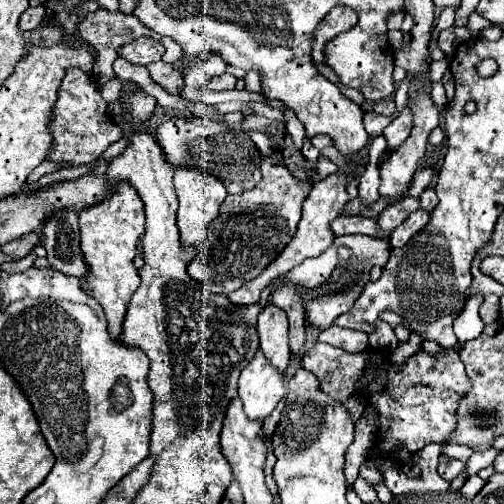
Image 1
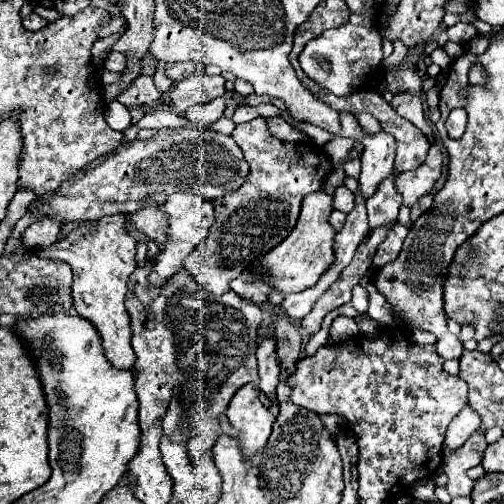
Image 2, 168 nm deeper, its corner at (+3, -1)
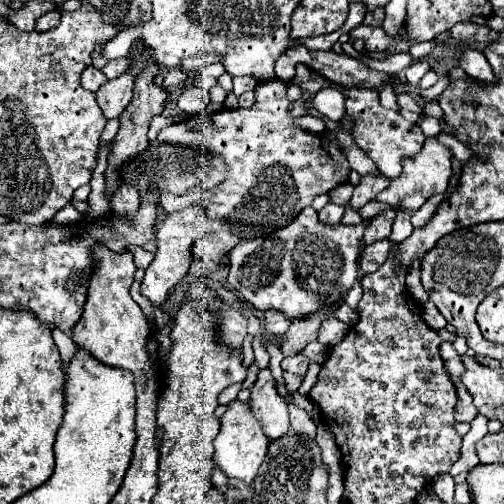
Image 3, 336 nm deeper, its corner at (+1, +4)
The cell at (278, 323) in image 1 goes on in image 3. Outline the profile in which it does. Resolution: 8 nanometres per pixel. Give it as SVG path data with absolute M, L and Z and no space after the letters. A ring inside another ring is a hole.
M268 368L260 370L254 386L250 388L250 402L248 402L254 418L258 418L258 422L262 424L262 430L266 432L268 442L274 442L286 436L290 428L288 406L282 400L282 396L278 396L278 392L274 390L276 390L274 378L270 370Z

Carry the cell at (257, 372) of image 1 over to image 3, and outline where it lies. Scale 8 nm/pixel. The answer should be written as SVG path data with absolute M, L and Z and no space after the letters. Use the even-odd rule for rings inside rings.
M234 400L228 410L220 418L220 432L214 438L214 464L228 476L228 478L238 478L244 484L252 484L252 480L258 474L258 468L268 452L268 442L266 436L260 428L260 422L250 414L250 408L242 404L240 400Z

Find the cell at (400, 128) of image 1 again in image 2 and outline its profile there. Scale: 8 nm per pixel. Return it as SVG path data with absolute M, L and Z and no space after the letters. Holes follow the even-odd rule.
M378 131L374 135L366 135L362 143L364 143L364 153L360 155L362 173L358 181L362 195L370 197L376 191L378 183L392 173L396 157L396 137Z

